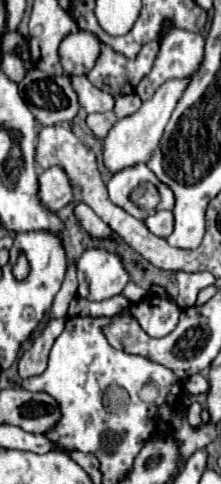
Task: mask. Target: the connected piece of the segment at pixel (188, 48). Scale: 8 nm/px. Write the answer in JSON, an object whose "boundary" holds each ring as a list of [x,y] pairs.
{"boundary":[[[183,29],[167,31],[151,73],[143,77],[137,87],[141,101],[151,99],[157,87],[169,79],[187,79],[195,75],[195,71],[199,71],[203,63],[203,45],[205,41],[199,33]]]}

